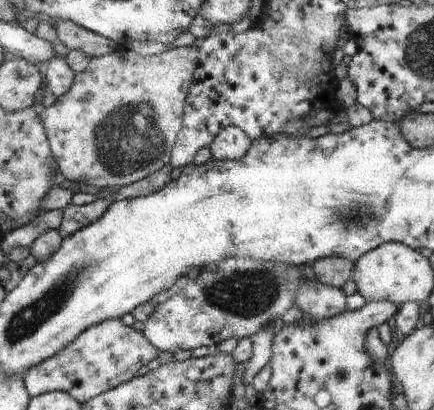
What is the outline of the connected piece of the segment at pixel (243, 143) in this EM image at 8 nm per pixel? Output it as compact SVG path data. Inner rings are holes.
M228 126L219 130L214 143L210 144L210 151L214 159L240 160L250 151L254 141L248 139L248 134L236 126Z

